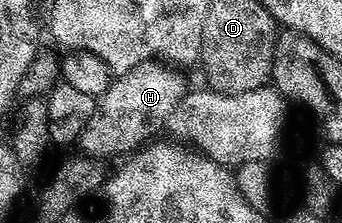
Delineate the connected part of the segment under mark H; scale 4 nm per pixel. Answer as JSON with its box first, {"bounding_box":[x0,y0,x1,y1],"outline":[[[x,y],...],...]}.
{"bounding_box":[78,60,186,160],"outline":[[[149,60],[113,77],[106,92],[97,101],[94,116],[90,116],[90,124],[86,124],[80,133],[78,146],[84,149],[81,151],[93,160],[119,159],[151,143],[156,136],[152,134],[165,129],[168,117],[186,93],[183,76],[171,68],[176,69],[163,61]]]}

